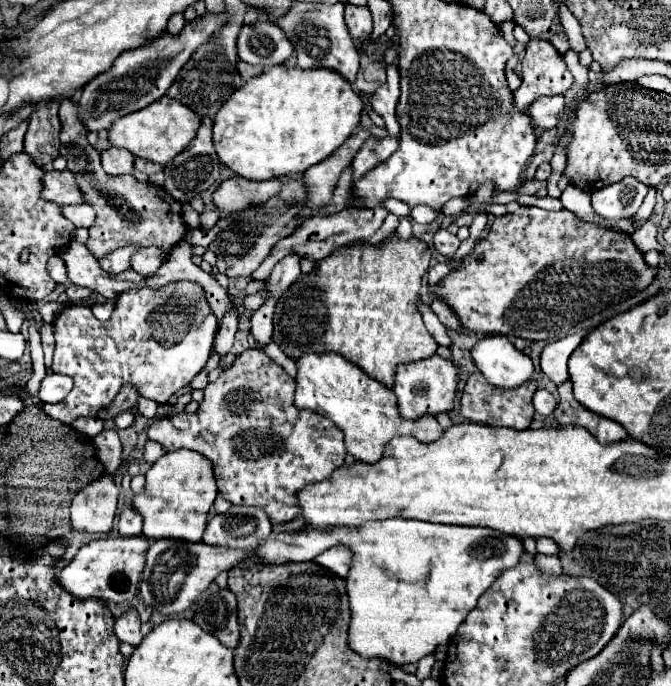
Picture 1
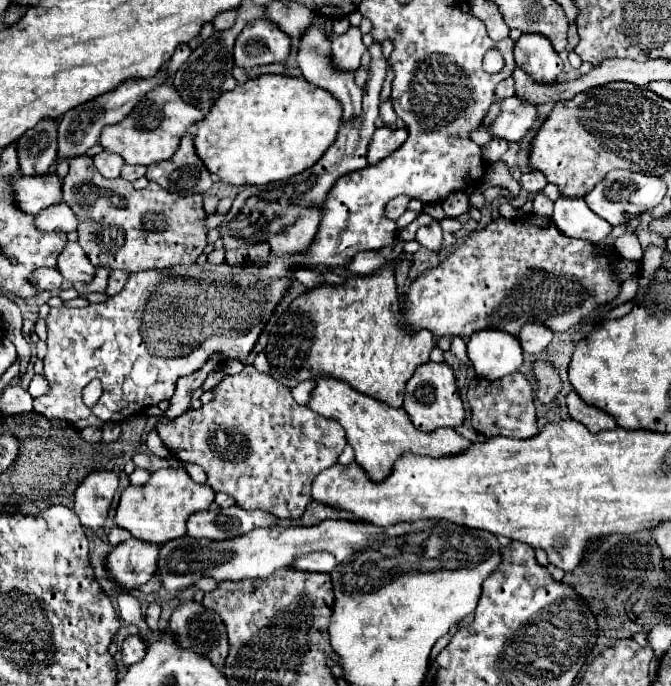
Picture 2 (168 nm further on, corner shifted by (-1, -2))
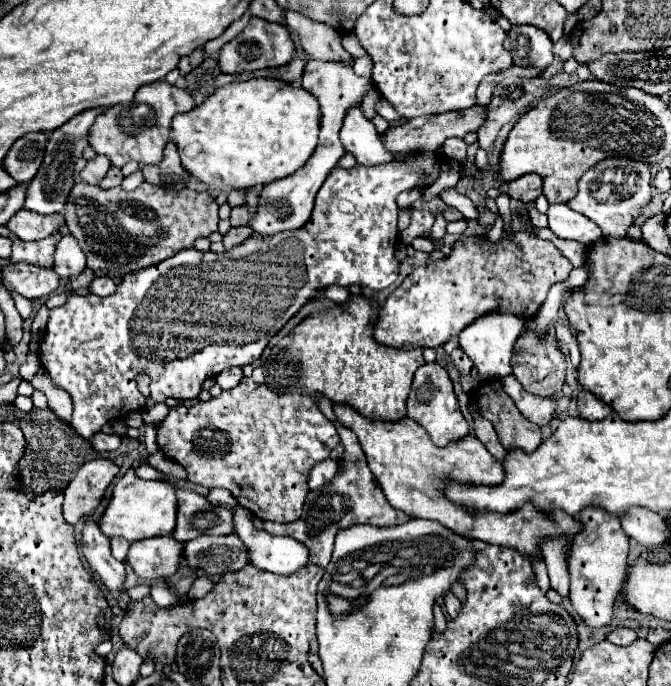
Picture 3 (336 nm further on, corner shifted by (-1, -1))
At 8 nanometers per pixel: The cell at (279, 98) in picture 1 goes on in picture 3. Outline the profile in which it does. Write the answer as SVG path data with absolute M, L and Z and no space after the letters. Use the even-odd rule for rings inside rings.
M250 78L218 88L200 106L178 114L172 138L184 168L212 188L246 190L302 168L318 146L320 106L312 92L276 78Z

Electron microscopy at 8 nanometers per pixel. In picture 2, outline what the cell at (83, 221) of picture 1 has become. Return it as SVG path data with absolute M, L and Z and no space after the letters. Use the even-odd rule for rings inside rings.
M62 201L54 203L52 207L46 207L40 213L36 213L34 219L36 219L36 227L40 227L40 231L62 231L62 233L70 233L70 231L76 231L76 227L78 227L76 215Z

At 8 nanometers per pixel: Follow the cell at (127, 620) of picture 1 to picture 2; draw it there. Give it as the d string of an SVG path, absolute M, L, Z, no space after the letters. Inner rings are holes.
M132 635L132 637L126 637L126 641L122 643L122 663L126 667L138 663L140 659L144 659L146 655L146 645L142 643L142 639L138 635Z

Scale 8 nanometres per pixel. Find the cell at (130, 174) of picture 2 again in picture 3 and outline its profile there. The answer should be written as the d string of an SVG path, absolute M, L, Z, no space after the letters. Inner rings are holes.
M112 166L112 168L108 170L108 174L106 174L106 178L100 182L100 188L114 188L114 186L120 186L122 180L124 180L122 170L116 168L116 166Z

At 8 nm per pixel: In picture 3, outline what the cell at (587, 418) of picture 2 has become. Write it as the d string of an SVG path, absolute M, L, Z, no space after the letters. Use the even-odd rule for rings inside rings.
M580 390L578 392L578 412L580 412L580 418L584 420L604 420L612 414L612 408L600 398L596 398L594 394L590 394L588 390Z

